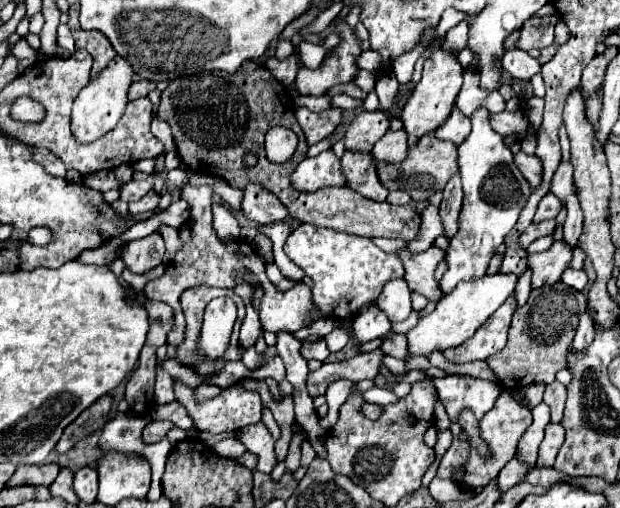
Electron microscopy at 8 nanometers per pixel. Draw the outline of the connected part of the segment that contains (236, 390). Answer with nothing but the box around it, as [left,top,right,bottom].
[175,382,261,434]

